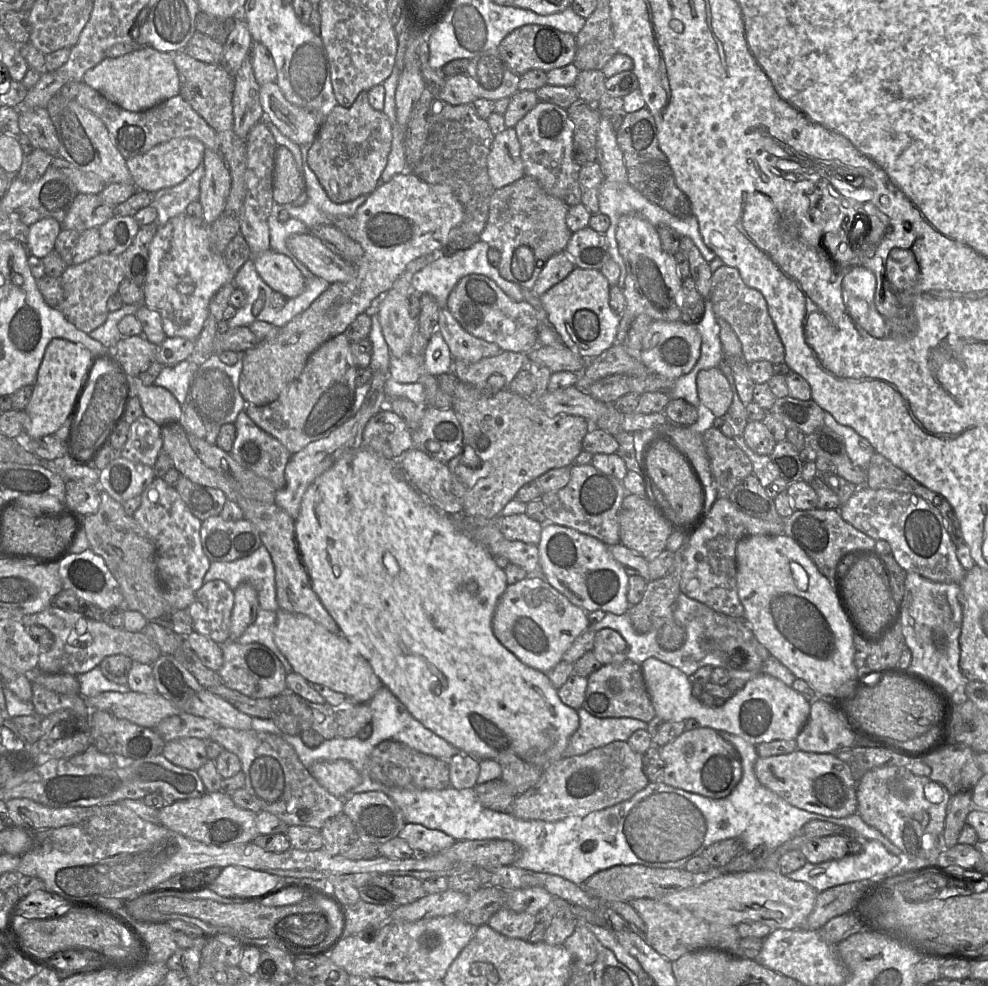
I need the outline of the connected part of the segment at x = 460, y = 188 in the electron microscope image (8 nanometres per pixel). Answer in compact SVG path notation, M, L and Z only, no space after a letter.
M439 98L432 100L428 115L428 136L418 164L411 170L429 184L449 186L464 208L461 224L449 233L447 246L465 250L480 240L489 213L489 203L494 192L487 171L487 157L494 134L487 120L480 118L473 104L451 105Z

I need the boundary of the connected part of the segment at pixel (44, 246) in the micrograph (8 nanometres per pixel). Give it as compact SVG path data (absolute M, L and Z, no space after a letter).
M47 217L29 226L27 249L31 255L42 259L54 249L54 244L62 224L56 219Z

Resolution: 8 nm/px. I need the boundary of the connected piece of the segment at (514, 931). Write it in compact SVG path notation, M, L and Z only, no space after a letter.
M505 906L495 912L488 921L489 926L496 932L523 940L528 940L535 923L535 915L516 913Z

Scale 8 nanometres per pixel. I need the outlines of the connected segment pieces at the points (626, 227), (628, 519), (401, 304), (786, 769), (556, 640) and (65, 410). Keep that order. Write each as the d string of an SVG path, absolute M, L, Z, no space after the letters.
M625 214L619 218L616 229L616 241L626 268L624 296L626 309L620 317L616 342L624 344L632 321L640 314L649 316L653 321L681 321L681 289L683 279L677 270L675 258L662 249L660 236L656 227L646 219L636 214Z
M626 494L619 511L620 543L645 558L666 549L671 534L665 521L643 499Z
M440 249L438 251L422 255L408 263L403 273L395 280L392 287L381 296L381 298L377 301L376 307L373 308L374 312L378 314L382 334L392 356L401 357L409 353L412 336L418 329L417 319L411 317L409 313L409 295L412 291L412 278L416 272L442 256L445 255Z
M797 749L786 755L758 757L754 771L763 786L799 809L835 818L857 813L857 783L849 766L834 754Z
M530 575L515 584L508 585L497 603L492 619L493 633L501 644L522 663L543 673L547 673L563 660L564 653L589 626L588 612L572 604L551 586L543 575Z
M54 338L48 344L40 364L27 414L26 439L38 439L55 432L66 422L73 399L82 387L95 359L82 344Z

